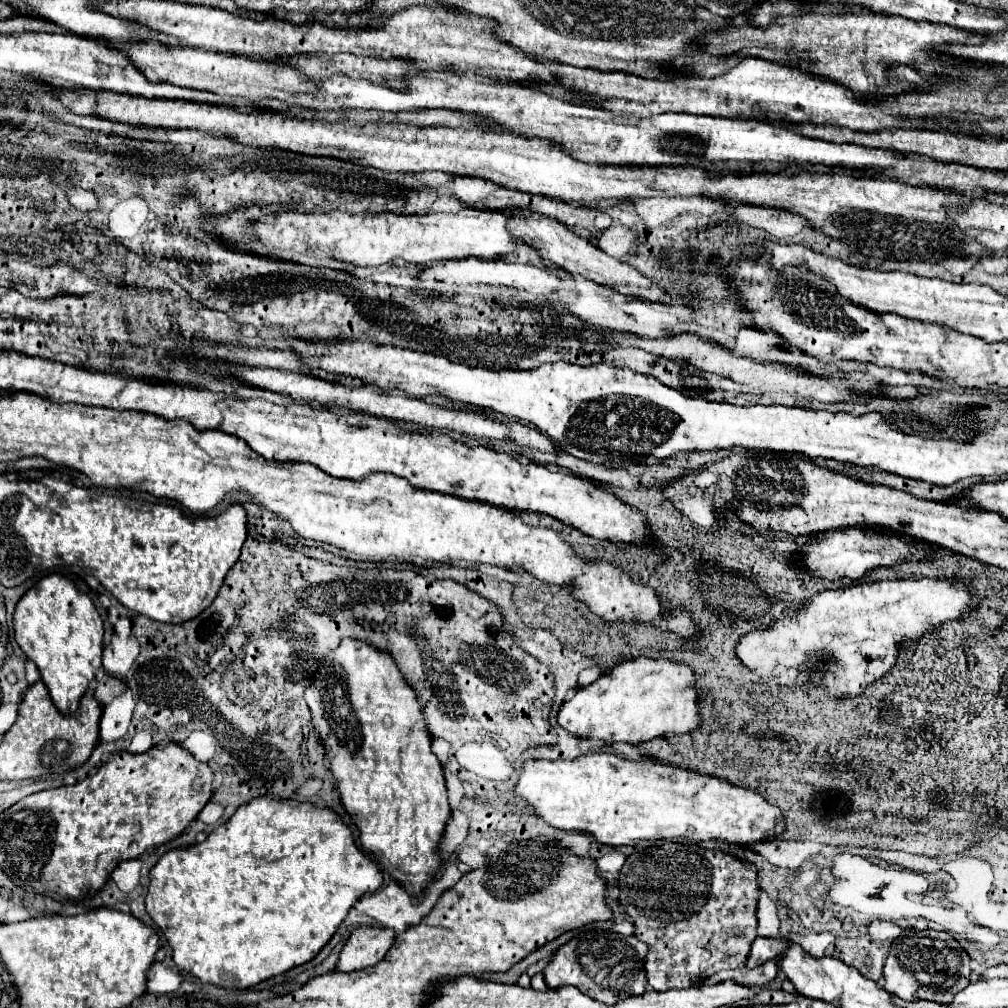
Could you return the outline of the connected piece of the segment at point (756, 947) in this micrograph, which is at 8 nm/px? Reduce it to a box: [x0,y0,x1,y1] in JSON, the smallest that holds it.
[744,937,786,967]

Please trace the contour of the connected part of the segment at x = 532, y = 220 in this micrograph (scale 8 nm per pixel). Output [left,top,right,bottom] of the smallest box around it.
[510,209,672,303]

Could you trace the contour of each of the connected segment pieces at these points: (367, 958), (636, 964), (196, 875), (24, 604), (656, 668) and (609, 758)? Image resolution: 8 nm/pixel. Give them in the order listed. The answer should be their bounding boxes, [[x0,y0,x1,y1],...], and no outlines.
[[336,927,394,971],[542,929,648,1005],[146,797,382,991],[14,575,104,715],[558,657,700,745],[514,753,784,847]]

